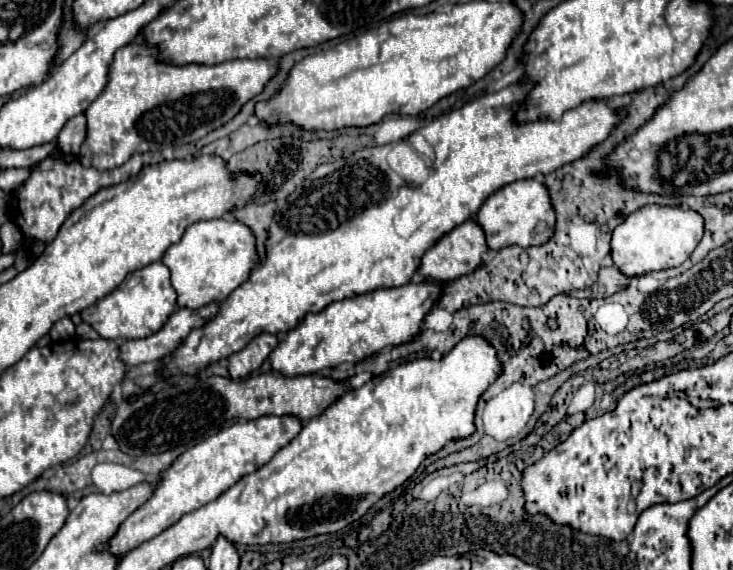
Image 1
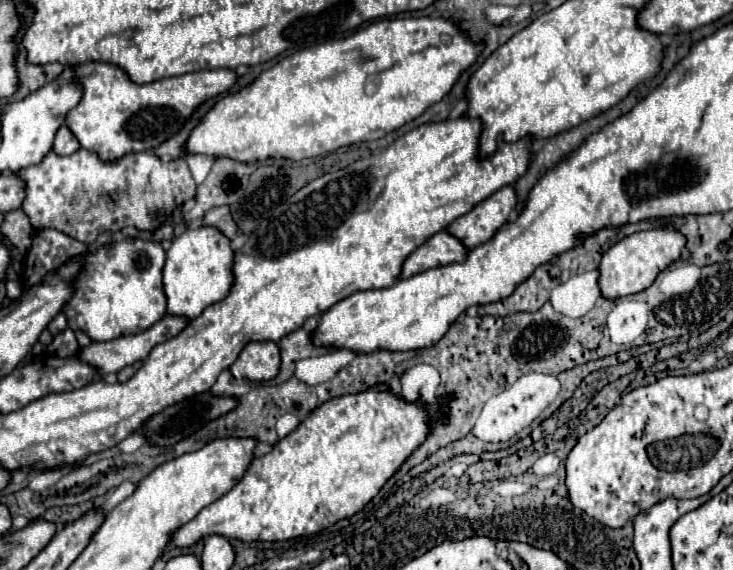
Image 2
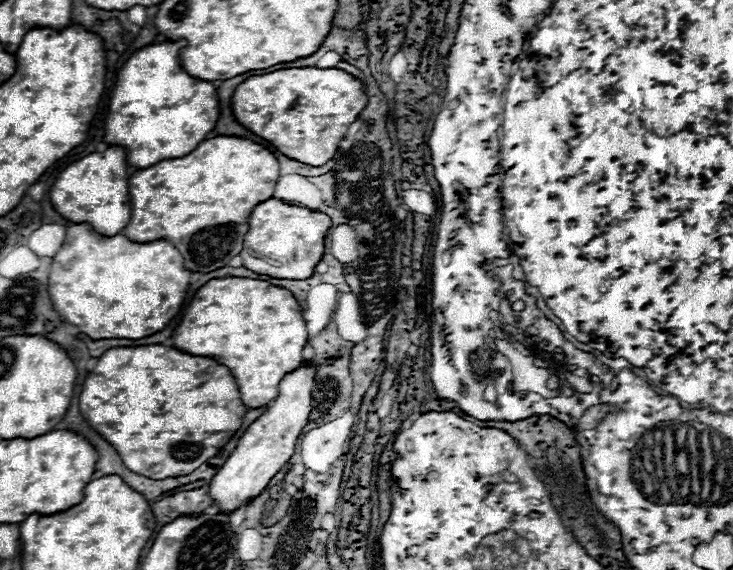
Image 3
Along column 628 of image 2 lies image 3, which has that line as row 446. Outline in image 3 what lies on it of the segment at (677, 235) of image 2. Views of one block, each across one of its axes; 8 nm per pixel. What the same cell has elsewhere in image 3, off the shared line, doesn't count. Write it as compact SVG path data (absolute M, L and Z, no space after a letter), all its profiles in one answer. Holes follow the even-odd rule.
M300 366L294 372L286 374L278 386L280 392L276 400L272 400L270 408L258 420L254 420L240 436L238 446L230 452L228 460L218 468L208 486L208 496L214 500L214 504L220 506L222 514L230 514L244 502L256 498L268 486L272 476L290 460L296 448L296 440L310 420L312 386L314 386L312 368Z

